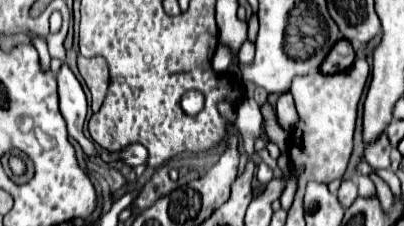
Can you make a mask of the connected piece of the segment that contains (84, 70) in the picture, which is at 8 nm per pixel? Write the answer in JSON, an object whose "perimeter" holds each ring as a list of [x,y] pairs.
{"perimeter":[[[77,55],[77,65],[79,65],[79,73],[85,79],[93,101],[91,101],[91,109],[93,113],[99,111],[105,95],[107,95],[107,85],[109,85],[109,67],[107,61],[103,57],[81,57]]]}

